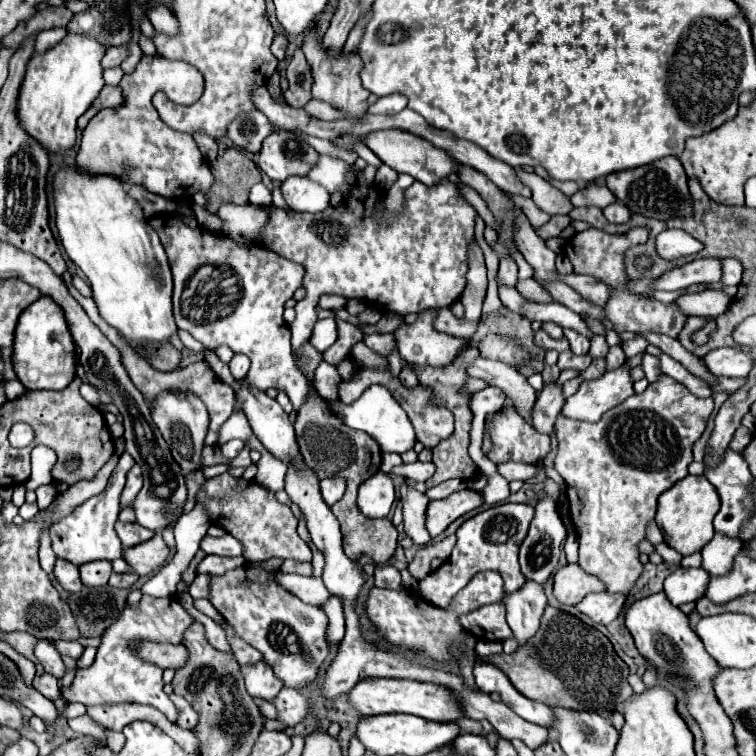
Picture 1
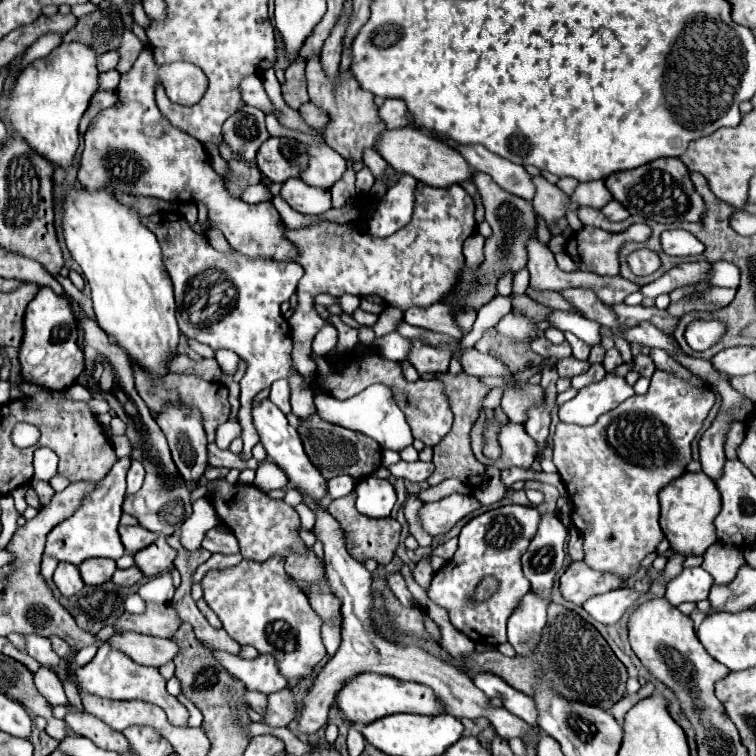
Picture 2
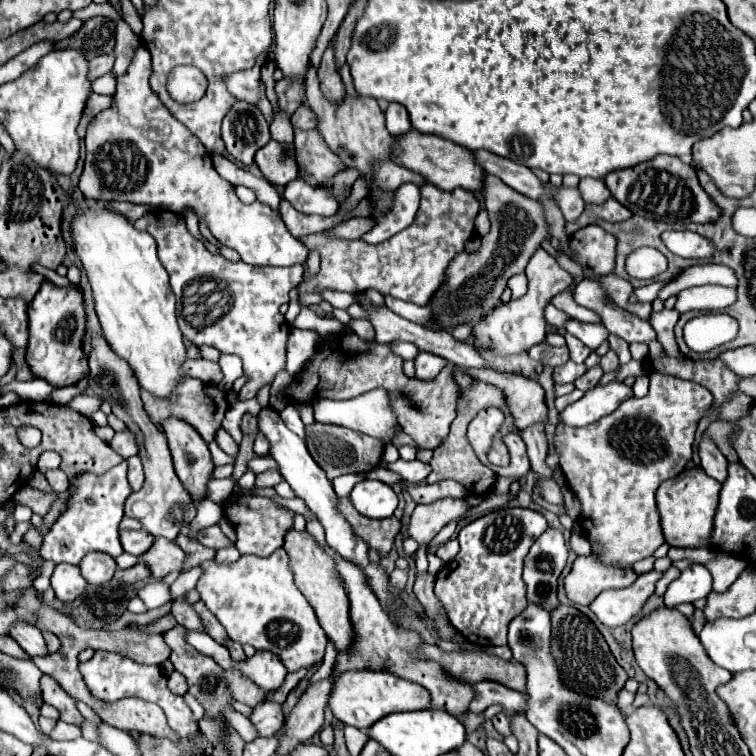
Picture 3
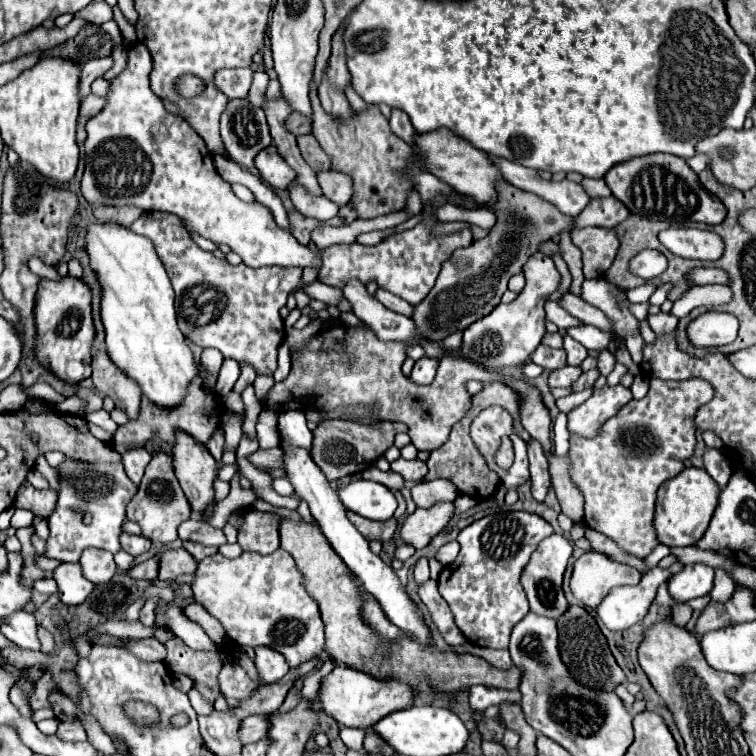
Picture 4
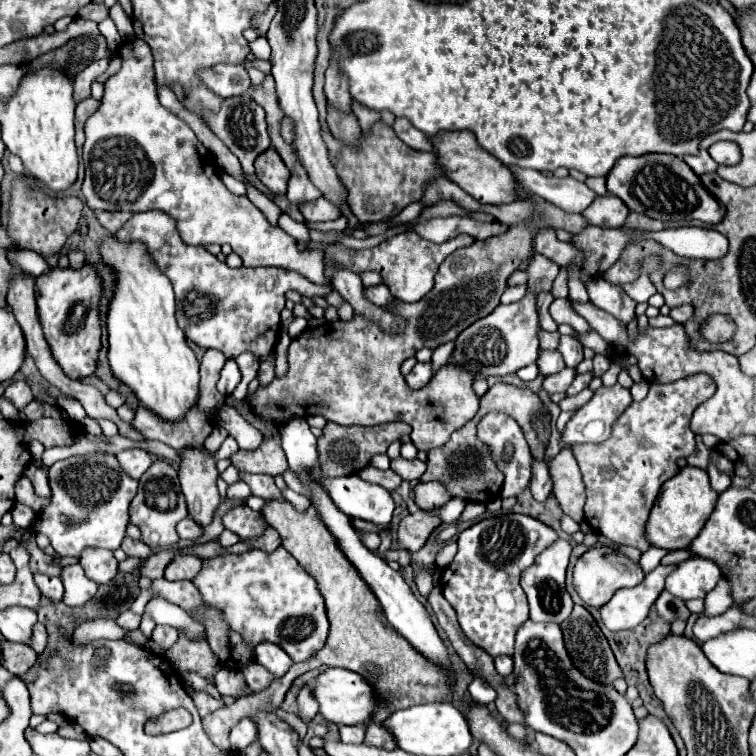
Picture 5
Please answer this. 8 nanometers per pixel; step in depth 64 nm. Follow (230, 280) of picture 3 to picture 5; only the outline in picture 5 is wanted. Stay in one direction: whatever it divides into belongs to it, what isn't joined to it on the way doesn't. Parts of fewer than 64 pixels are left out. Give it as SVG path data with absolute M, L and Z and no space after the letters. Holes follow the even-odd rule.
M162 211L134 214L116 232L116 238L120 242L142 242L160 272L168 276L176 294L176 320L186 338L202 348L216 348L228 358L236 358L246 350L254 352L258 360L274 354L272 348L278 334L272 334L272 330L280 328L280 312L284 308L286 290L296 290L308 298L324 298L333 290L332 285L306 282L302 276L284 268L228 268L206 248L186 246L180 240L176 222ZM192 292L198 296L192 296Z

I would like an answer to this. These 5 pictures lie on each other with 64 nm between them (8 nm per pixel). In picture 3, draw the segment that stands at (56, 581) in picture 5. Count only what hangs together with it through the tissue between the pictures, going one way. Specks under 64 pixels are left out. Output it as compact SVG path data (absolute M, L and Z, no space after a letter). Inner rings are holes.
M44 564L44 568L42 568L42 574L34 580L34 588L42 594L42 592L46 592L48 588L50 588L50 572L52 572L52 568L54 568L54 564Z

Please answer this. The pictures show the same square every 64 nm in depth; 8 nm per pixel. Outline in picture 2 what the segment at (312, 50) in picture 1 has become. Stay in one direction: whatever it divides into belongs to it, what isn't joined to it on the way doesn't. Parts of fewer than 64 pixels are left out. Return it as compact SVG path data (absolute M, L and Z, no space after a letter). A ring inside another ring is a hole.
M314 56L306 60L306 80L308 80L310 102L316 104L330 118L330 122L324 128L326 144L332 150L336 150L342 158L352 160L352 162L362 162L364 150L376 148L376 140L386 130L384 122L378 116L378 106L374 104L372 92L364 92L350 72L340 74L336 82L328 82L318 58Z

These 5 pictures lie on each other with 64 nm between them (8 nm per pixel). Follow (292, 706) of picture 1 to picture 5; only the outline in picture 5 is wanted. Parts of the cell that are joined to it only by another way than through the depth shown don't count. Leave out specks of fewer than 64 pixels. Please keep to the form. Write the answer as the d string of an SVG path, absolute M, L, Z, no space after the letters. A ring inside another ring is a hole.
M244 718L230 730L228 740L236 750L244 750L252 742L256 742L256 726L252 724L250 718Z

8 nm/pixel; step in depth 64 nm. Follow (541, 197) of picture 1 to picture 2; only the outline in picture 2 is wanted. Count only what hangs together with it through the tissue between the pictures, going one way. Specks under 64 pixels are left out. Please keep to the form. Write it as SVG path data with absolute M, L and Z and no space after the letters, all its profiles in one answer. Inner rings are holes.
M534 176L534 184L536 184L536 196L534 196L532 204L534 204L536 212L540 212L540 216L544 218L546 226L550 228L564 216L568 196L558 186L550 184L542 176Z

